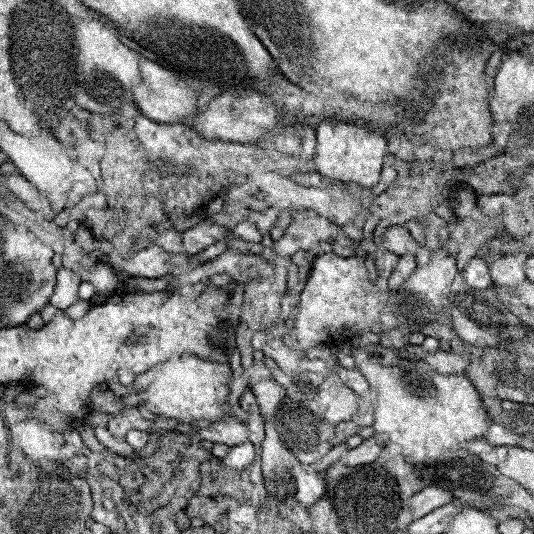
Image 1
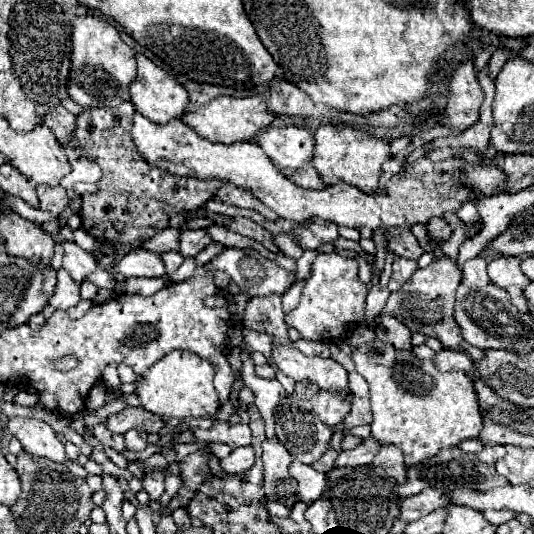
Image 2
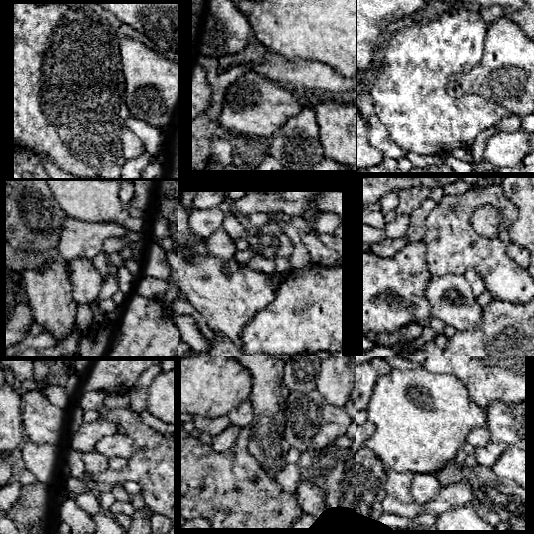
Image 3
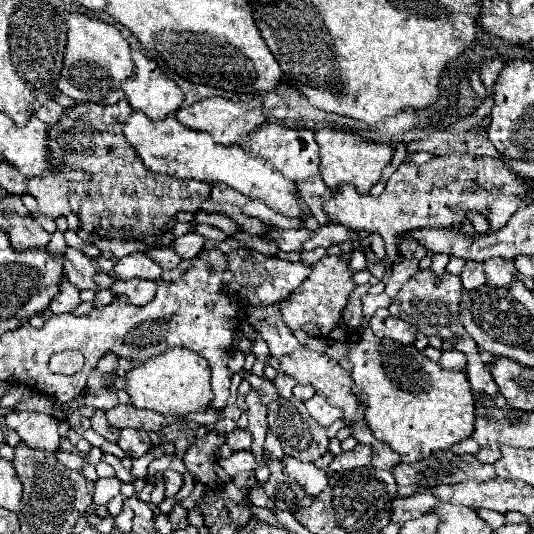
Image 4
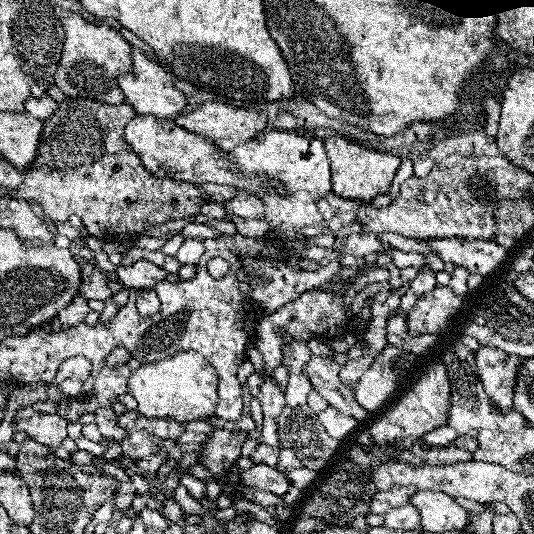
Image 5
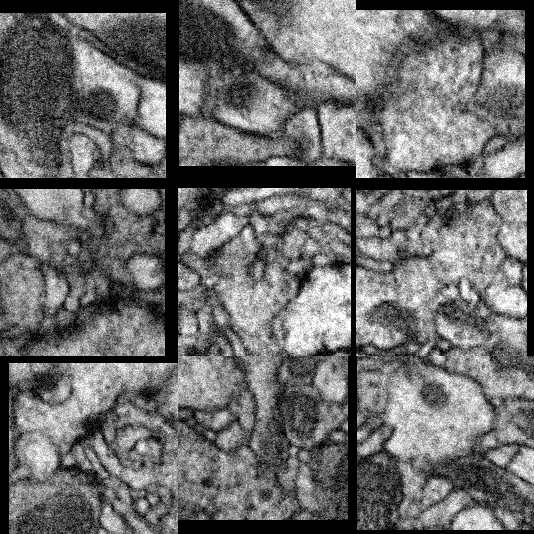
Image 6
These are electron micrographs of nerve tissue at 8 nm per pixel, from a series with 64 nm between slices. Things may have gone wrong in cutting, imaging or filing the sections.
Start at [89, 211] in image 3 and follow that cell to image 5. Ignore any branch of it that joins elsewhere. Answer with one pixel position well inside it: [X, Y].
[16, 136]

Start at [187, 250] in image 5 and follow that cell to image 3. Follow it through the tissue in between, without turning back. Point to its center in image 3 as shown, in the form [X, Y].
[203, 221]

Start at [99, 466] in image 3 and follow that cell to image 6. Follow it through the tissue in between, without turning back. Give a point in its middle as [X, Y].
[134, 462]

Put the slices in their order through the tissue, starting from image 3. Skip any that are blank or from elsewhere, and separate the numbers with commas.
3, 6, 1, 2, 4, 5

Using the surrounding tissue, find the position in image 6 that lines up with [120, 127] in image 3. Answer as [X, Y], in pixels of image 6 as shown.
[76, 134]

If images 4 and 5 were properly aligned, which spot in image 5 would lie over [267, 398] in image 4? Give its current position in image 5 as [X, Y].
[279, 407]

